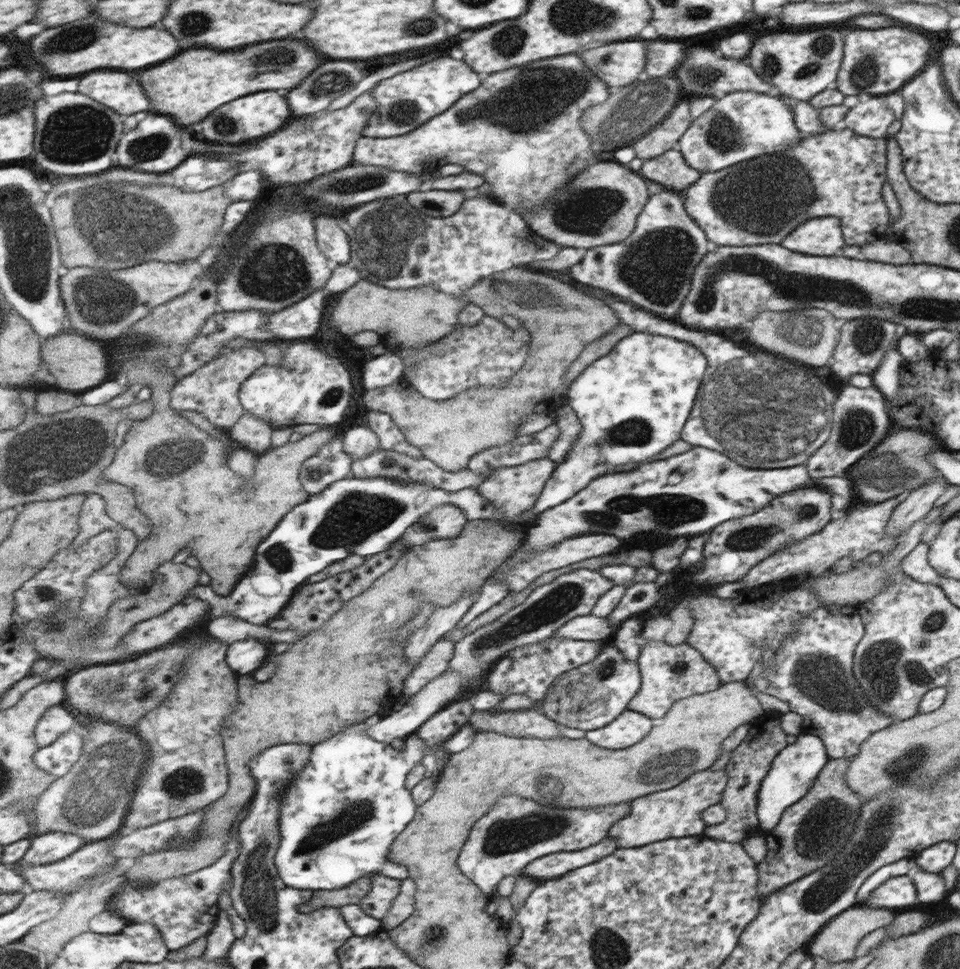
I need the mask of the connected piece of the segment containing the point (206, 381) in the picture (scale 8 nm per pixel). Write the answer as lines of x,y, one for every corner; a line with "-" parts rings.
244,347
228,351
177,382
173,390
174,409
195,410
202,413
216,427
230,430
239,424
247,413
243,405
242,390
247,380
262,367
266,366
266,353
258,347

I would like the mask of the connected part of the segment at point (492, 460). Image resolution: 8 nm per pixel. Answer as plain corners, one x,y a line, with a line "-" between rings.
553,422
544,430
522,436
503,445
491,446
481,450
471,458
468,469
478,476
488,478
494,470
514,467
534,460
546,459
548,451
558,438
556,424

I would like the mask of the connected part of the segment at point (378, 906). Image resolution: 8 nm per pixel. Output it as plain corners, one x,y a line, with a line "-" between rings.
376,874
370,878
370,883
371,889
367,896
359,902
359,905
374,918
384,918
392,906
392,900
399,893
401,880

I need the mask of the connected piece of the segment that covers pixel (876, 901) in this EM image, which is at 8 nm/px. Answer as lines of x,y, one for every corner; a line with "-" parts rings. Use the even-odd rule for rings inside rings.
910,875
892,877
880,884
869,894
863,903
858,902
856,906
868,908
892,909
904,908
919,904
917,890

